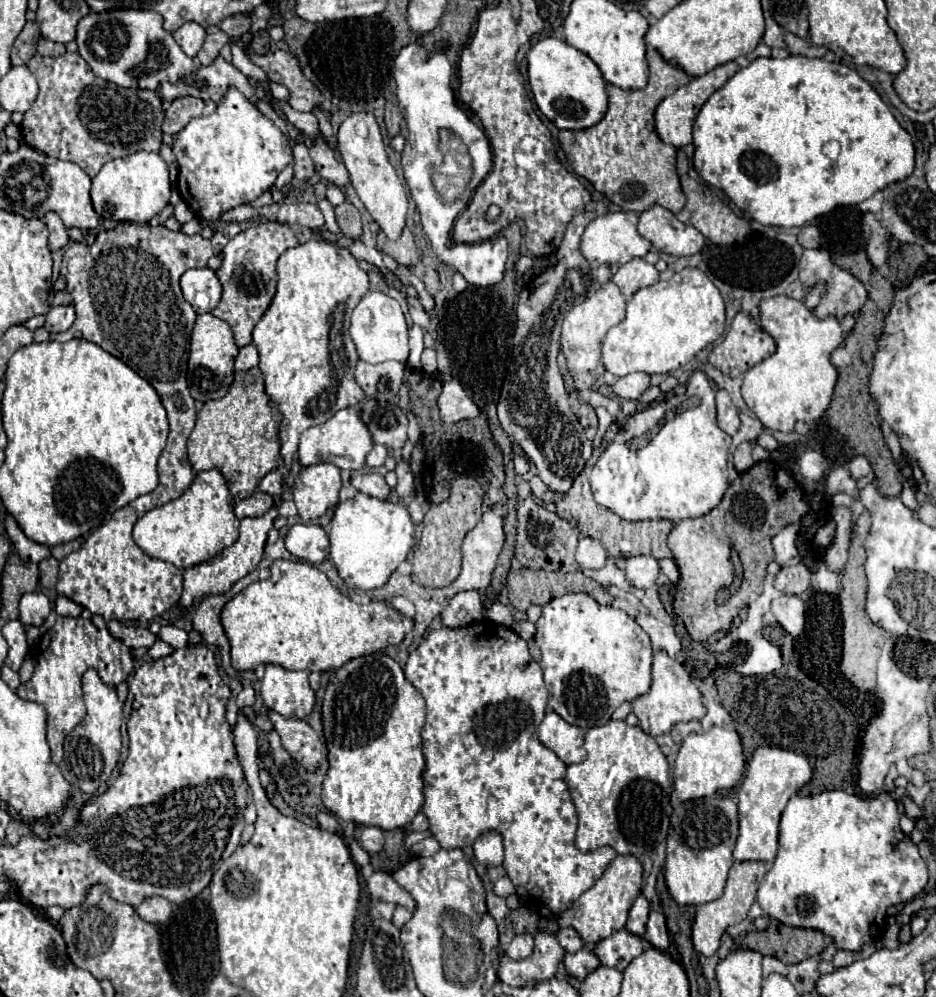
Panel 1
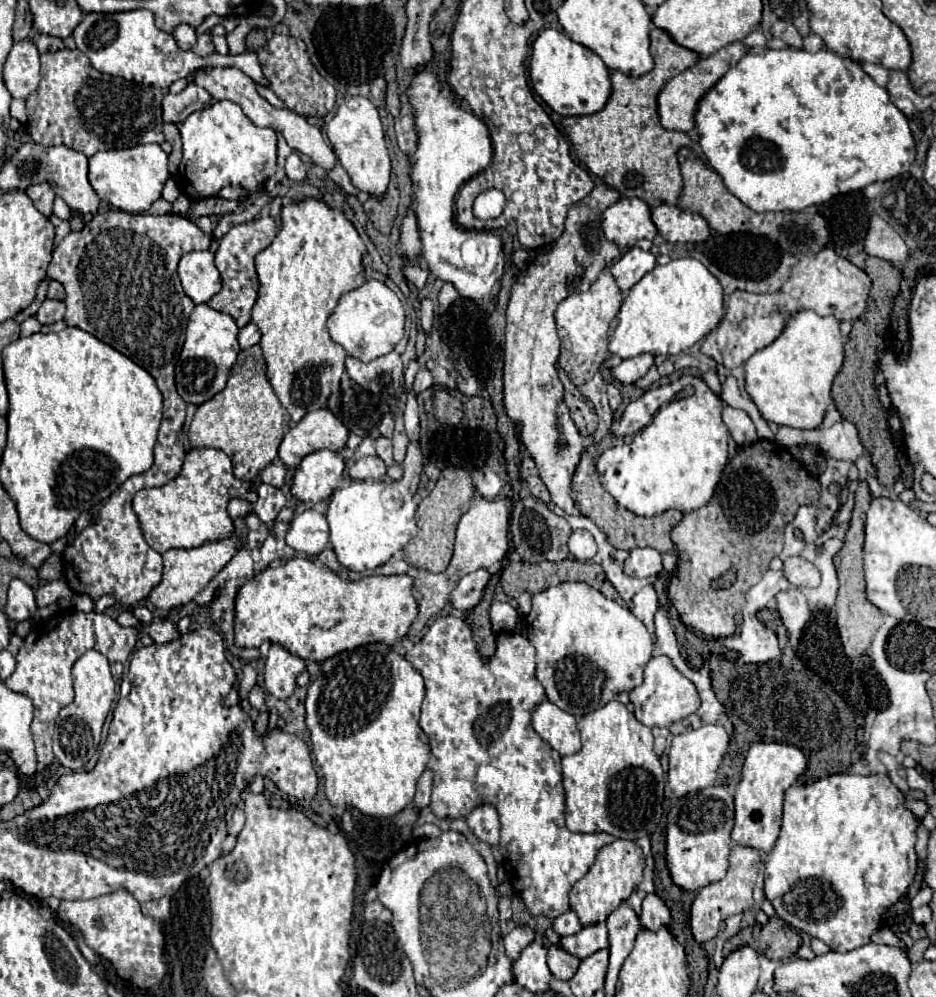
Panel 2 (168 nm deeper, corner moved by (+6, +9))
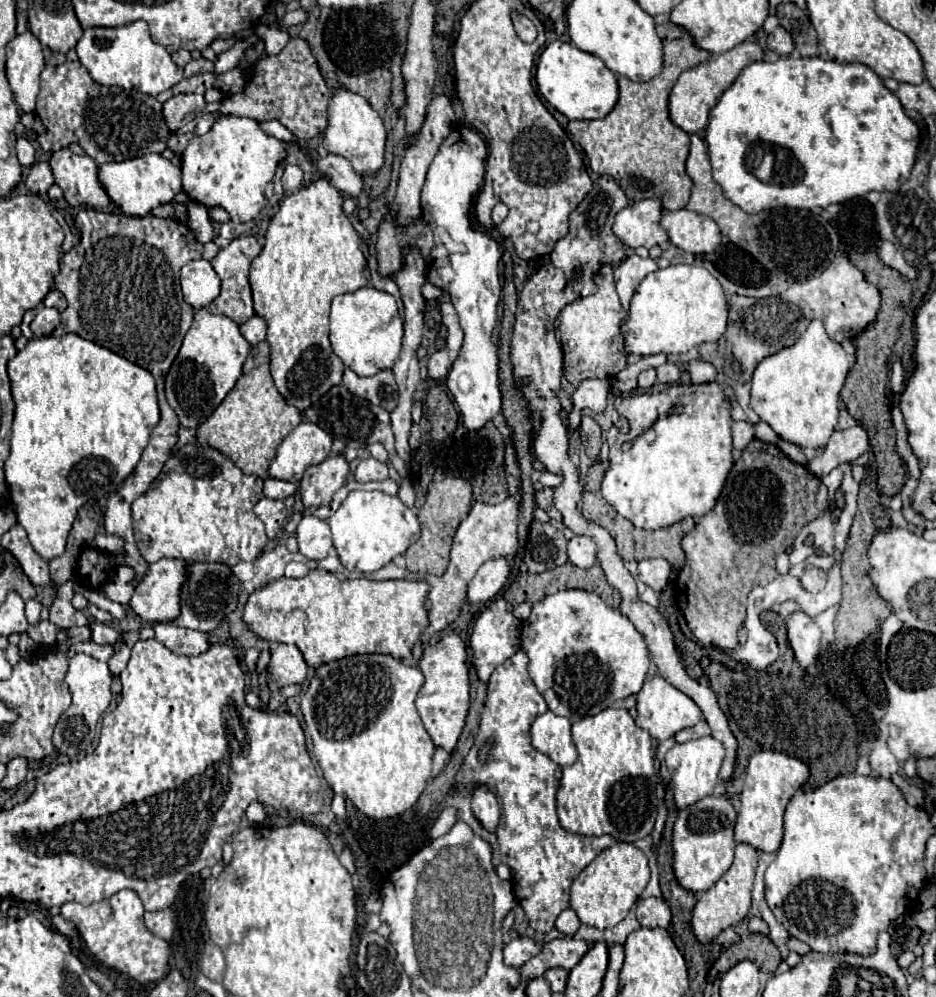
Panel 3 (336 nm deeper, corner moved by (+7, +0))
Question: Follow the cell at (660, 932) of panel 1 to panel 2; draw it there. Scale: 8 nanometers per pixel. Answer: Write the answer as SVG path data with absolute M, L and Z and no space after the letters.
M650 893L650 895L644 897L642 913L640 913L640 923L646 929L652 929L652 931L656 931L662 925L670 923L670 909L666 907L666 903L656 893Z

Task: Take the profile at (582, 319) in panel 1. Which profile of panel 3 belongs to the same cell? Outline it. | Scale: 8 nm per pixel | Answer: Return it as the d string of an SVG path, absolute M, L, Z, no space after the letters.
M609 266L601 270L601 278L603 282L593 296L579 298L577 302L563 308L559 314L559 334L565 354L565 378L575 388L585 378L613 378L627 366L625 354L621 352L621 330L619 330L627 312L623 310L619 296L615 292L613 270Z

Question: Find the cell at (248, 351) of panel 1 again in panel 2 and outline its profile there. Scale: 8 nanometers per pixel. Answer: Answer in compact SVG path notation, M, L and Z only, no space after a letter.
M248 323L248 325L244 325L242 329L240 329L240 333L238 333L238 341L240 341L240 347L242 349L250 349L252 345L256 345L258 341L260 341L260 329L254 325L254 323Z

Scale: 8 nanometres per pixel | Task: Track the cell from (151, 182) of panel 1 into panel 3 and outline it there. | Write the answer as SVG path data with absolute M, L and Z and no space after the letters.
M145 154L123 162L99 164L99 182L123 214L147 216L153 208L171 202L181 192L181 170L161 154Z

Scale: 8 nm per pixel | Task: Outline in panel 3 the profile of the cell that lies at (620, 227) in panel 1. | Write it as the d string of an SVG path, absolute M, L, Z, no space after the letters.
M657 198L633 202L615 216L613 234L629 248L651 248L655 244L663 244L667 234L659 226L661 214L663 208Z

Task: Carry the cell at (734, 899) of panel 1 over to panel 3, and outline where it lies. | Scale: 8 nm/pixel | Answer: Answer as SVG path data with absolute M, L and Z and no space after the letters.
M737 844L735 860L733 860L731 868L723 874L723 878L713 888L699 894L699 900L693 910L693 920L691 920L693 934L697 936L699 942L703 942L703 944L713 942L725 928L735 926L747 918L747 912L751 908L751 888L753 888L753 878L755 878L755 870L757 870L757 856L759 856L759 852L753 846Z

